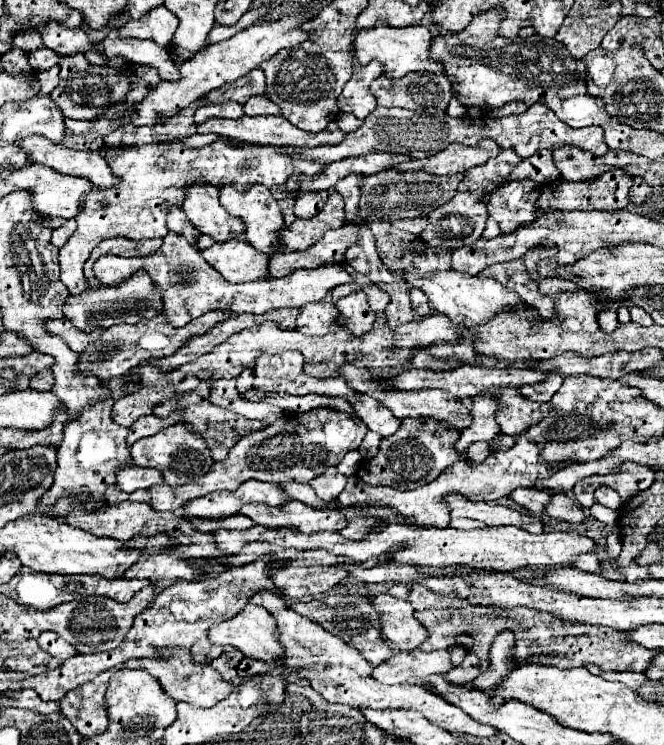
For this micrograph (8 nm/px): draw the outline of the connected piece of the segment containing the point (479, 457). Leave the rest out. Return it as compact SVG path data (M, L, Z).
M471 443L469 451L467 451L467 459L475 461L475 463L483 463L489 453L491 453L489 443Z

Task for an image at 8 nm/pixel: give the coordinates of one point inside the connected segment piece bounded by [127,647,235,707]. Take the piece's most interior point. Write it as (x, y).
(182, 679)

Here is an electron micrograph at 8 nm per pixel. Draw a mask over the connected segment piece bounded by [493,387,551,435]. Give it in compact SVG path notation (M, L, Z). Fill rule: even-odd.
M513 387L493 391L499 393L501 409L497 411L497 423L501 425L501 431L505 435L521 435L525 429L539 423L551 411L551 403L533 403L517 395L517 389Z

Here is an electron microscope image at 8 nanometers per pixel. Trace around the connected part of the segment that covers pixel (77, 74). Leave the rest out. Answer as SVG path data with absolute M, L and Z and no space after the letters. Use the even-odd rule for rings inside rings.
M69 55L61 59L59 85L53 89L51 99L57 103L57 107L63 111L67 119L95 119L109 105L117 103L119 99L125 99L129 91L131 91L131 83L123 69L97 67L91 65L85 59L85 55Z

